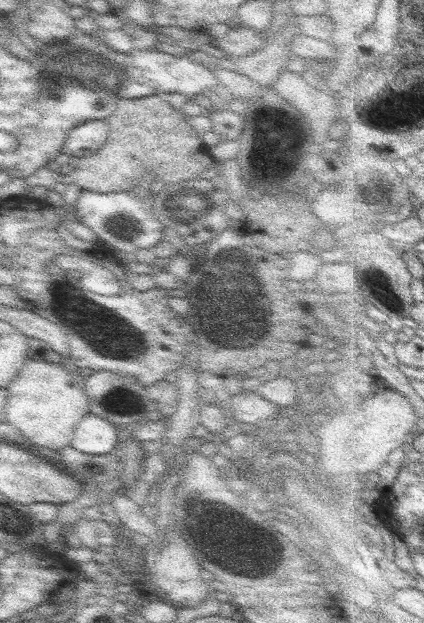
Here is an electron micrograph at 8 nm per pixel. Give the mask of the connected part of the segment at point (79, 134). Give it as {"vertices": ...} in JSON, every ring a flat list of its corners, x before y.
{"vertices":[[108,119,89,120,80,124,68,133,65,142,65,158,79,160,86,156,92,156,106,144,108,138]]}

